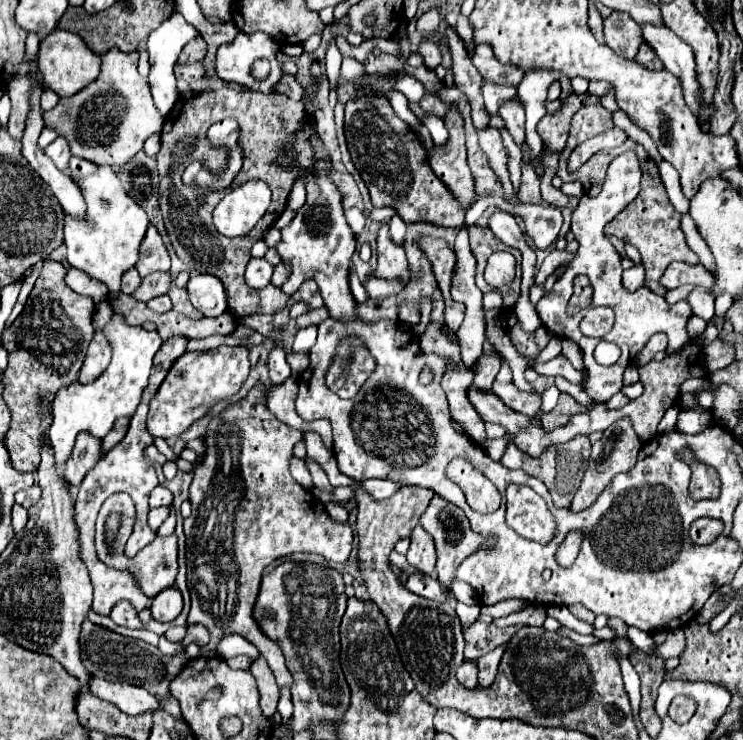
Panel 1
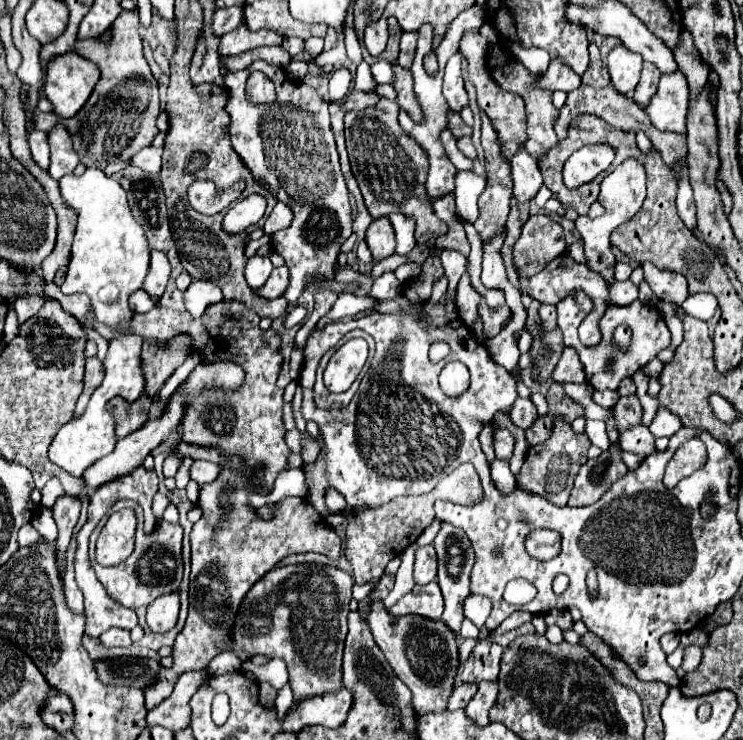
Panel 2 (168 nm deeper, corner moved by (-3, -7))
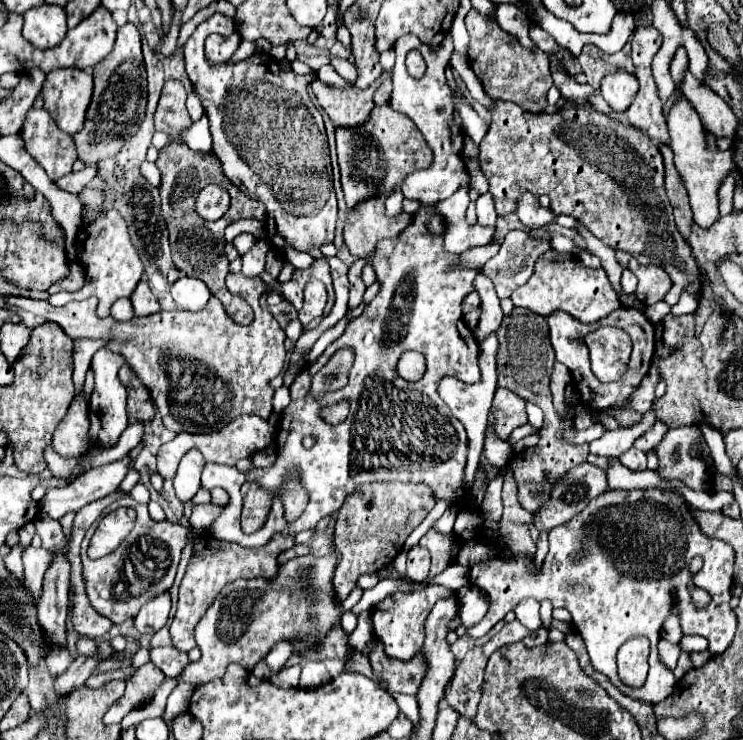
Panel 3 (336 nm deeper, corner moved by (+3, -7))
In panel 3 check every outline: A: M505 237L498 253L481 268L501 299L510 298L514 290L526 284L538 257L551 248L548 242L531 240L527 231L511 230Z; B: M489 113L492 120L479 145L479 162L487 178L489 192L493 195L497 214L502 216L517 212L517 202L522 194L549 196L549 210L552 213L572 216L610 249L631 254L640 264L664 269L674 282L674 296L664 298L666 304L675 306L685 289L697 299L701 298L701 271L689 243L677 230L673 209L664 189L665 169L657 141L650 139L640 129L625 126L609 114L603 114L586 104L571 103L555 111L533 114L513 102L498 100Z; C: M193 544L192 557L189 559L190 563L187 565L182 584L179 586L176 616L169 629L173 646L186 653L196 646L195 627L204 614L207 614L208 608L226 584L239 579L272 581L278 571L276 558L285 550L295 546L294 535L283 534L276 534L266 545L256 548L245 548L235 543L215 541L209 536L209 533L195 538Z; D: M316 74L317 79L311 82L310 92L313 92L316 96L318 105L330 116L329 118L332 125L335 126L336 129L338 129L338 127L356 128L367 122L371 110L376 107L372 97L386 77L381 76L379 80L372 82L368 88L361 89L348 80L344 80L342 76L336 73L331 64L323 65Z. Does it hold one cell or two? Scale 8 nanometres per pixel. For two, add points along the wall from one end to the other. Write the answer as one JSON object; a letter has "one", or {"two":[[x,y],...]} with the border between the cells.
{"A":"one","B":"one","C":"one","D":{"two":[[317,79],[344,89],[352,85]]}}

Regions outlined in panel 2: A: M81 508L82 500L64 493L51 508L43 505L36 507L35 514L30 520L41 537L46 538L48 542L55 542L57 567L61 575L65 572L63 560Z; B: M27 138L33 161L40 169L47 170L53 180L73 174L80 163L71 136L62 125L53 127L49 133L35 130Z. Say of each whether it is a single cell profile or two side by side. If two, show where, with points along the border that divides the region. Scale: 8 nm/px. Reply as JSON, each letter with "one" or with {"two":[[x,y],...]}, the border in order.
{"A":{"two":[[51,508],[51,515],[57,527],[55,541]]},"B":{"two":[[48,133],[49,164],[47,170]]}}

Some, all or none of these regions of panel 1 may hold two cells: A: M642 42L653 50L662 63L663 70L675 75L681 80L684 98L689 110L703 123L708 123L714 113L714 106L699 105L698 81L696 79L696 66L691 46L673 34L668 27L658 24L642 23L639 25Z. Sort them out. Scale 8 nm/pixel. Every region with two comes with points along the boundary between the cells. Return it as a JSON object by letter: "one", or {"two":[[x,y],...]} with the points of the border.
{"A":"one"}

